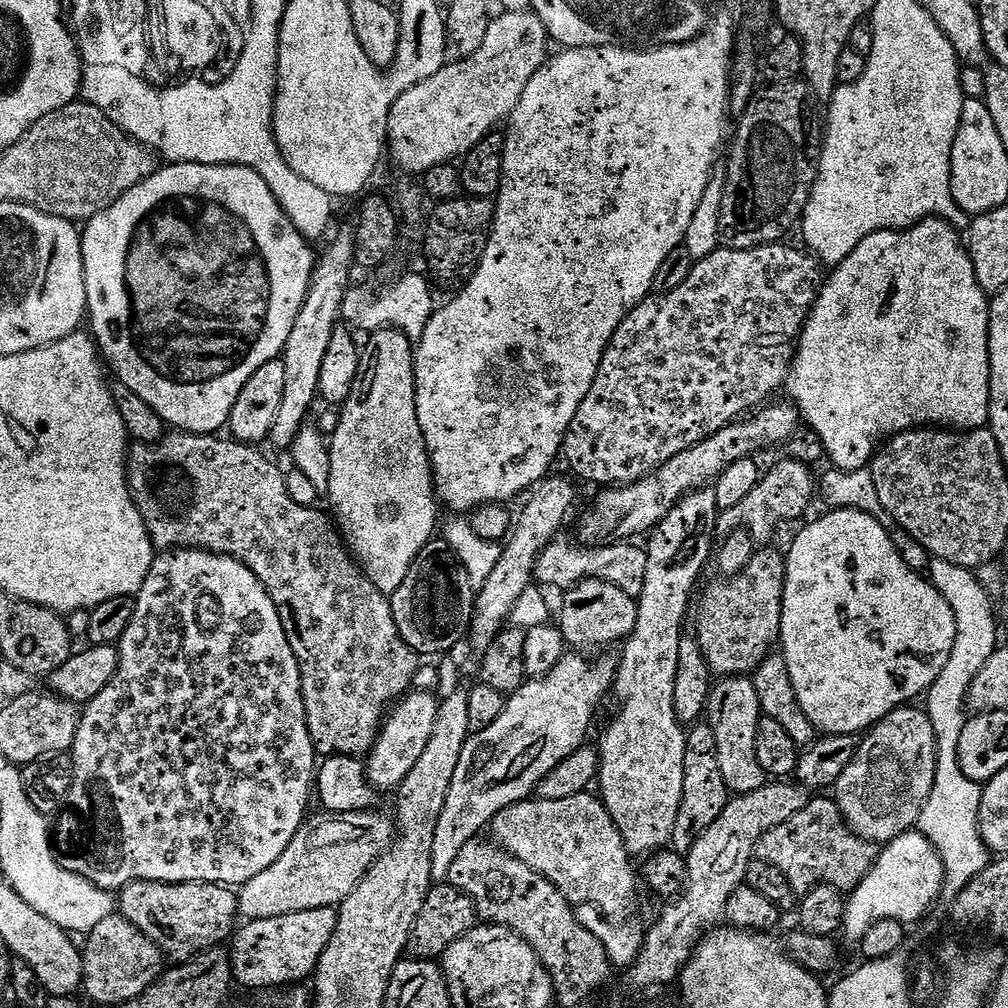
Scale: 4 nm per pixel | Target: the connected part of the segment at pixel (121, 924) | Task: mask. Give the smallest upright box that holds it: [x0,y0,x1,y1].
[82,914,166,1006]

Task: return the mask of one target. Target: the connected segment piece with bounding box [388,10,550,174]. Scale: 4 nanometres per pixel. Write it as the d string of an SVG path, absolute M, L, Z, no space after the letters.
M501 11L500 17L489 19L486 30L486 42L478 54L457 59L457 64L448 62L444 68L438 70L432 78L418 83L412 89L408 89L394 102L388 119L388 144L390 145L390 160L397 164L404 172L417 172L423 174L429 172L434 166L442 166L459 161L467 156L482 138L493 135L500 123L511 117L512 112L518 106L526 86L530 86L530 80L538 70L549 63L550 37L542 18L538 18L535 12L506 12Z

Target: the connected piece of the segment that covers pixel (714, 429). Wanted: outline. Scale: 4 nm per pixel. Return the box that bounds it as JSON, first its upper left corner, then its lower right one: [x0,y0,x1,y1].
[563,242,826,486]

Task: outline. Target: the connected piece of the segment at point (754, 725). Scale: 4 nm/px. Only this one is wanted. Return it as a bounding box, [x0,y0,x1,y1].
[707,676,770,796]

